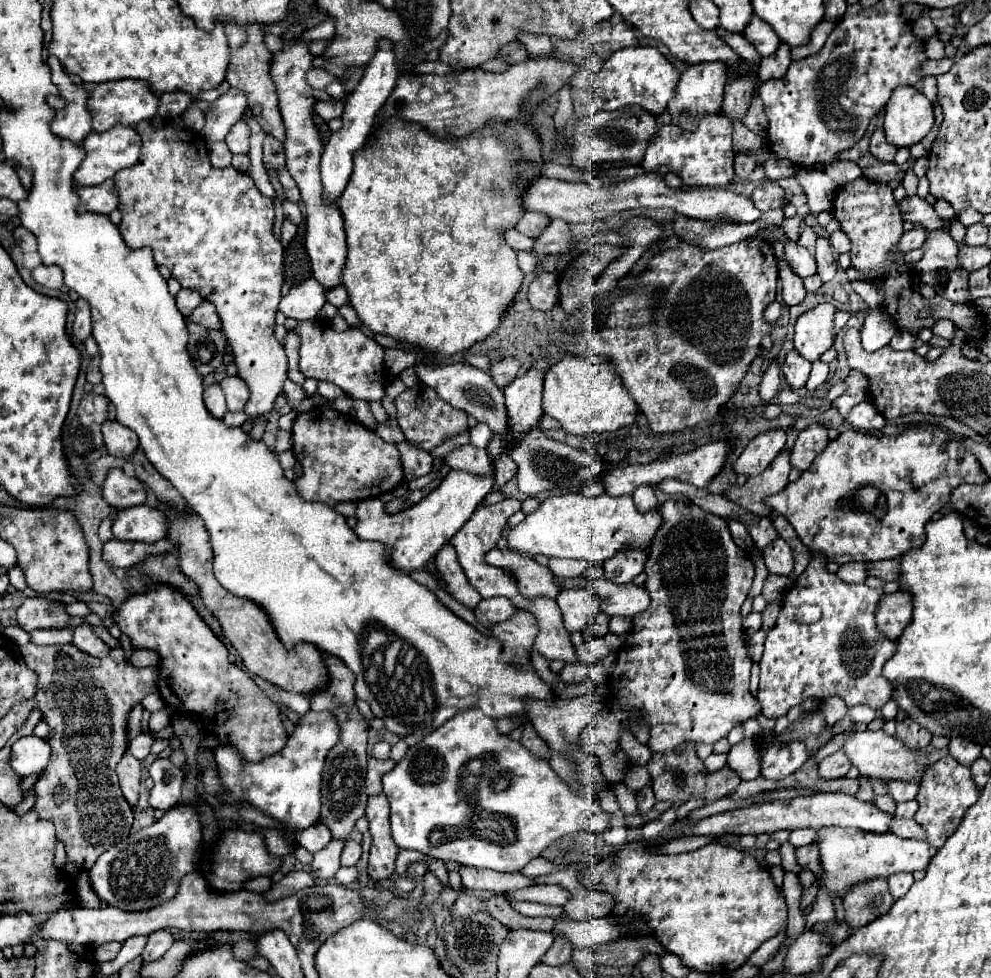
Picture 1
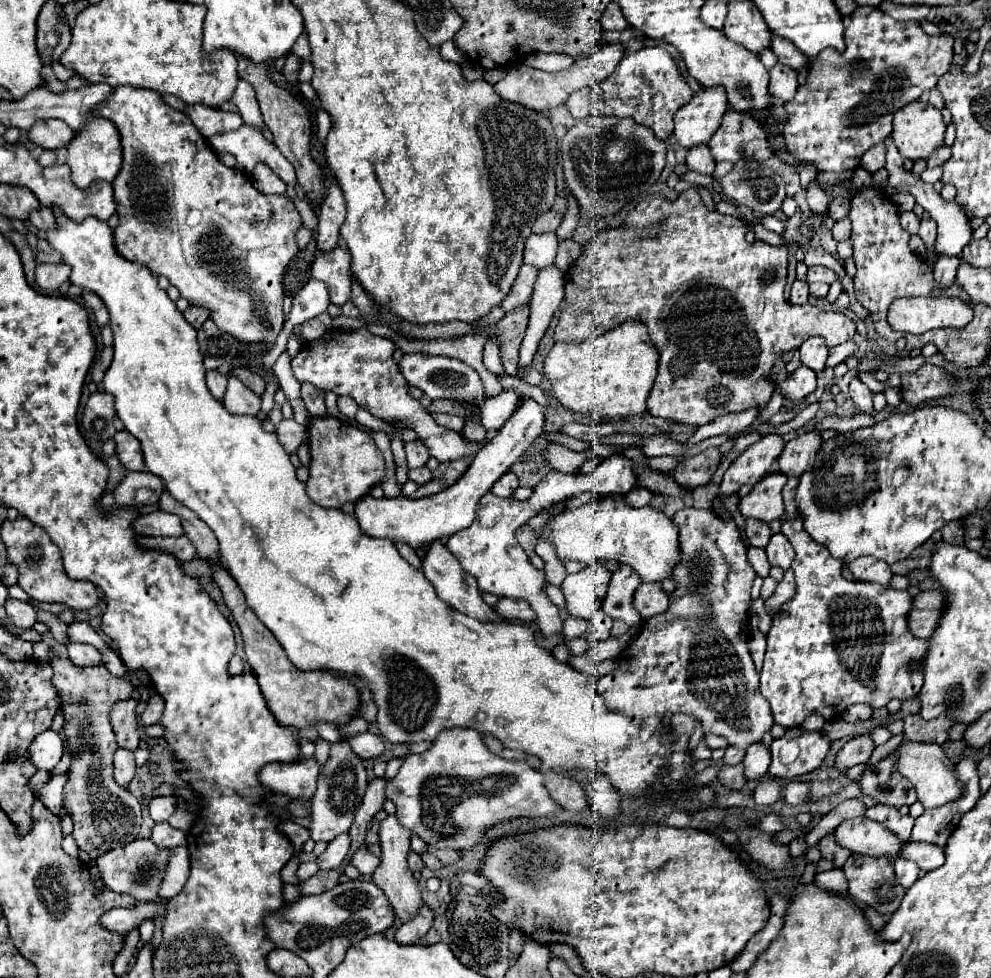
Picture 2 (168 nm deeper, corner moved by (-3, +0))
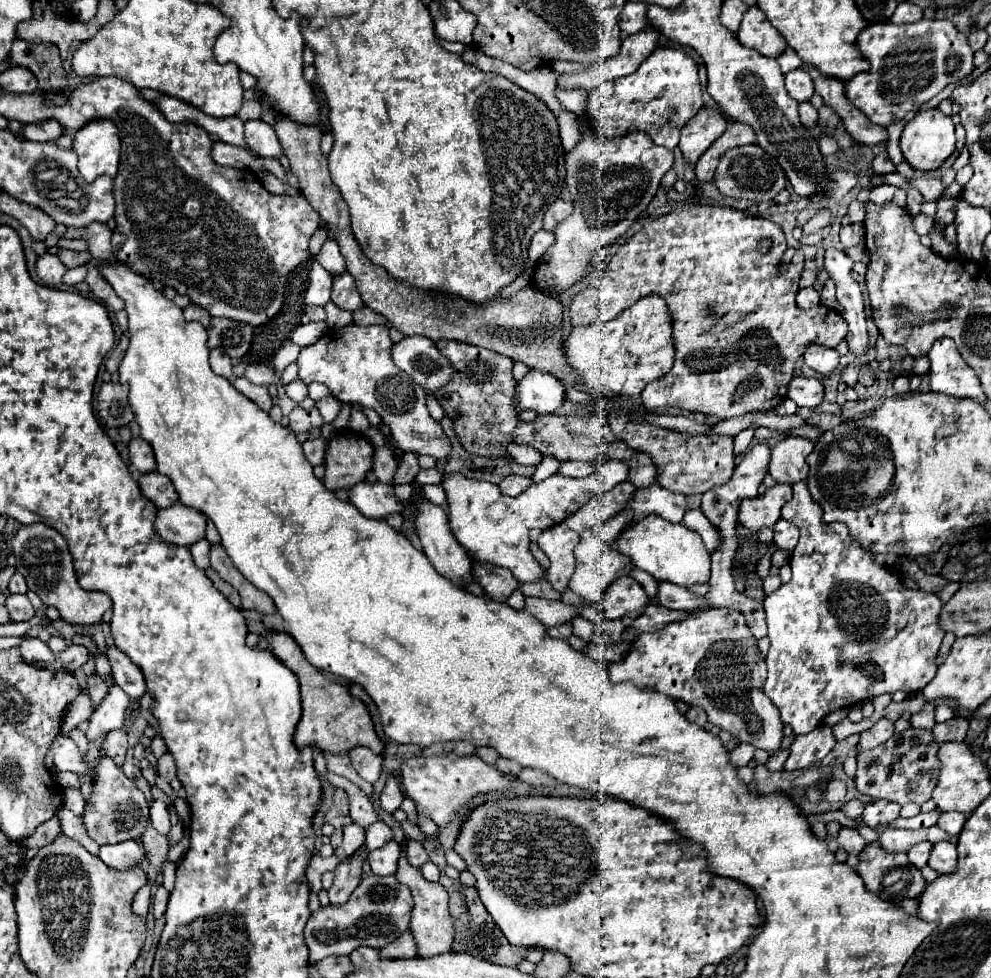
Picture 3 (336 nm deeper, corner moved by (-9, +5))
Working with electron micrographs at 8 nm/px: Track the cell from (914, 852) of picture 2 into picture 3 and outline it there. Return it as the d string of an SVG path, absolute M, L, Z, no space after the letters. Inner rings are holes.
M943 840L943 842L933 844L931 856L929 856L929 866L933 870L937 870L939 874L953 872L955 866L957 866L957 850L955 850L955 844L949 842L949 840Z

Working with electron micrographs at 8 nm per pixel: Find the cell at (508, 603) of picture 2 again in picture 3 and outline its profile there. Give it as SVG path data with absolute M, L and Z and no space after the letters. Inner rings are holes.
M535 596L525 598L523 610L535 616L547 628L559 626L563 622L571 622L577 616L577 610L569 604L563 604L561 600L547 600L547 598L535 598Z

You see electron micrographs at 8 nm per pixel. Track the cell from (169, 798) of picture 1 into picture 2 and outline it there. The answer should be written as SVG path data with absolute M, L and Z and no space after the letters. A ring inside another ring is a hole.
M155 797L149 803L149 813L155 823L167 821L175 811L175 797Z

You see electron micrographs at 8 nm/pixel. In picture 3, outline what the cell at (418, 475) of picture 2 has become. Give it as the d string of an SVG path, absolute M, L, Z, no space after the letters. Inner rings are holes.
M431 468L431 470L419 470L419 474L417 474L415 480L417 480L421 486L423 486L423 484L441 484L443 474L441 474L437 468Z

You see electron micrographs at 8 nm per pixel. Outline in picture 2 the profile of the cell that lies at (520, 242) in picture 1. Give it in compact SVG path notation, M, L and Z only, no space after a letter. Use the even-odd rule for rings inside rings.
M543 233L543 235L529 235L525 241L525 259L523 263L533 265L537 269L543 269L551 263L555 263L557 255L557 237L555 233Z

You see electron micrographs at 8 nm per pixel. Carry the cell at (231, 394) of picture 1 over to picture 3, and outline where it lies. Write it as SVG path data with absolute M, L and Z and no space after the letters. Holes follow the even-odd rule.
M239 376L239 378L233 382L233 386L235 386L243 396L247 396L249 400L253 400L261 410L265 410L265 412L271 410L273 400L271 400L271 396L269 396L269 392L267 392L267 386L251 384L245 376Z

